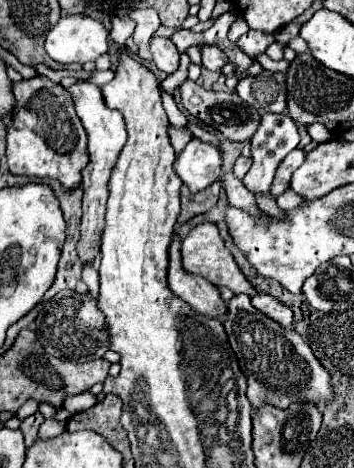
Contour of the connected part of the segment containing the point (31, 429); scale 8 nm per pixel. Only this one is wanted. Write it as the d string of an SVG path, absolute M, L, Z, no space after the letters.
M38 411L22 421L20 431L24 433L24 441L26 441L28 447L34 445L34 441L36 441L36 433L38 433L38 427L40 427L42 421L44 421L44 417L42 417L42 413L38 413Z

